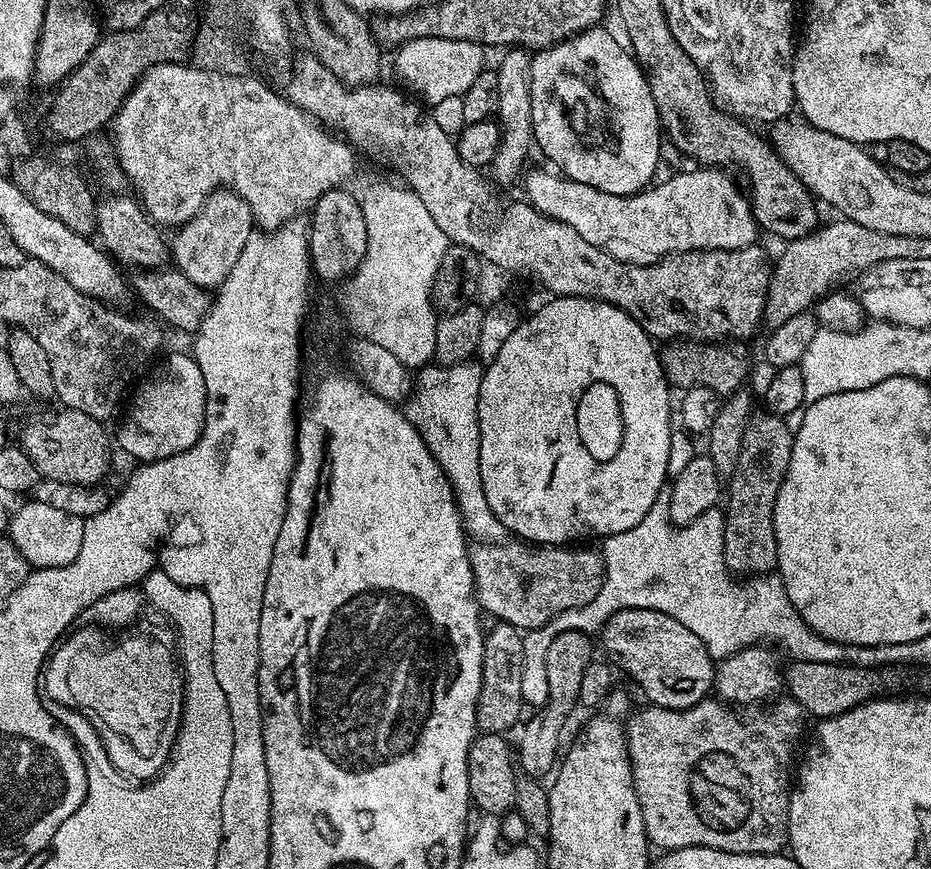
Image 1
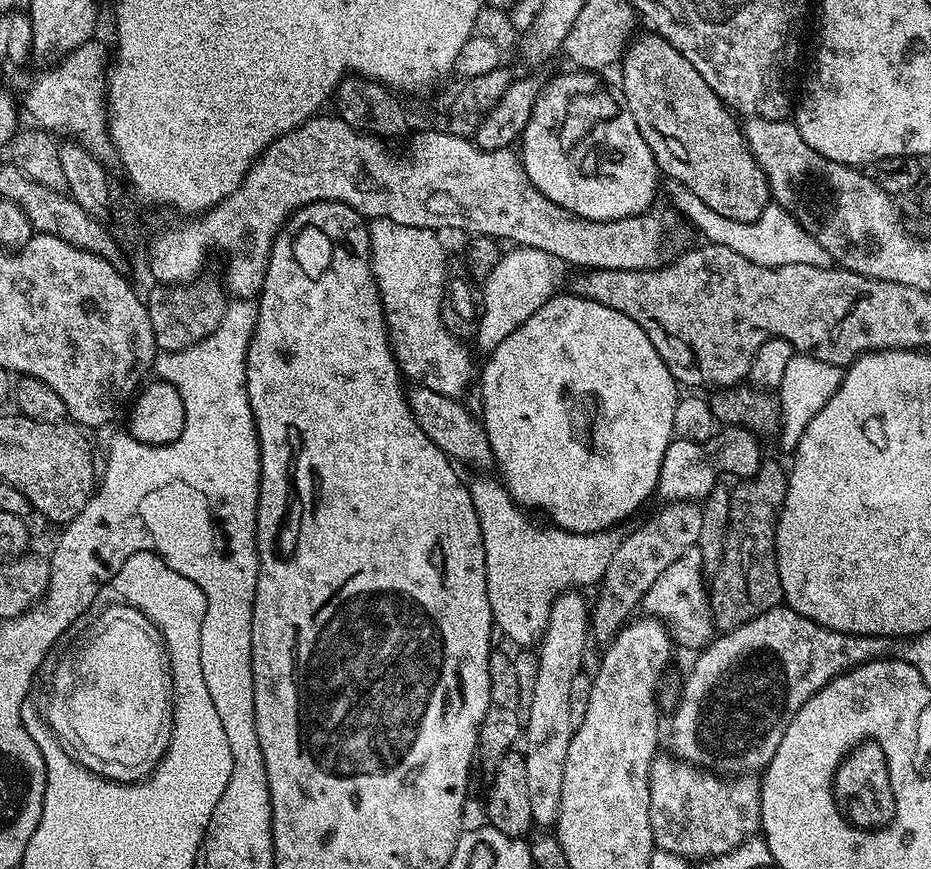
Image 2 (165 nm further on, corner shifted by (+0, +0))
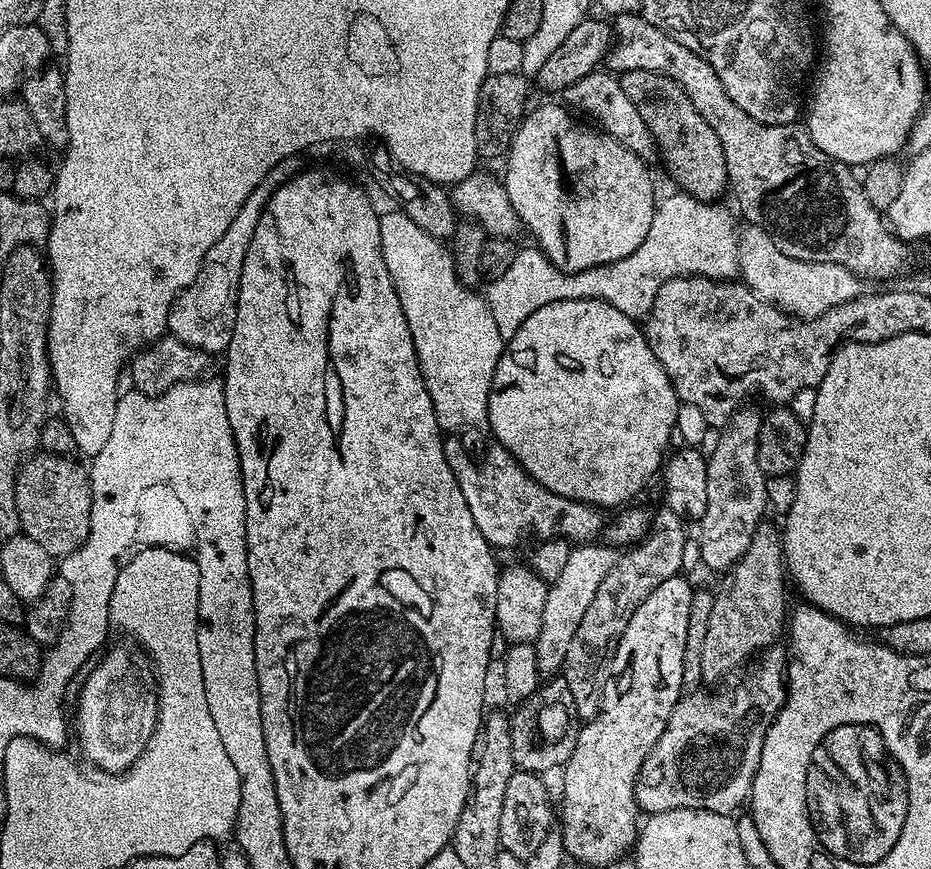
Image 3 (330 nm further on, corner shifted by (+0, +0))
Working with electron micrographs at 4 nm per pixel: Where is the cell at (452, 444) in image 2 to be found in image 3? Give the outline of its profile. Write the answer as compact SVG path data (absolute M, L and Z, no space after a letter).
M460 438L444 440L446 462L450 462L458 486L462 486L462 500L470 506L470 514L474 514L474 526L482 530L482 538L486 538L493 549L512 548L531 532L537 532L541 541L560 537L569 542L592 542L595 536L597 539L603 533L606 517L601 509L546 490L546 486L534 482L534 478L530 478L530 474L526 474L521 464L500 444L489 443L479 464L472 460L463 442L456 439Z

